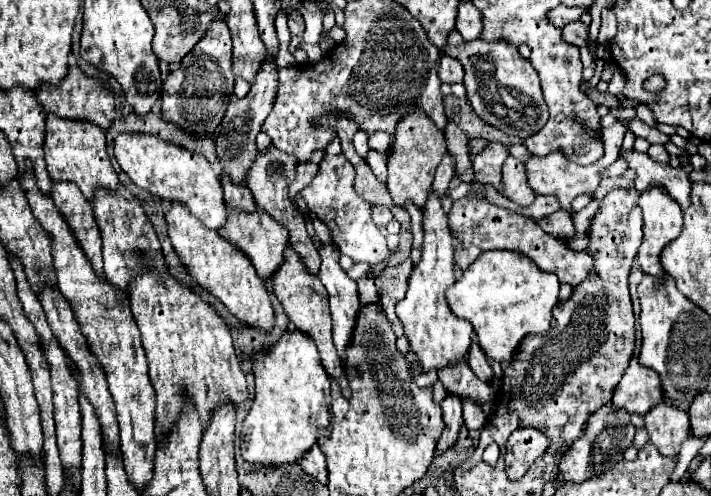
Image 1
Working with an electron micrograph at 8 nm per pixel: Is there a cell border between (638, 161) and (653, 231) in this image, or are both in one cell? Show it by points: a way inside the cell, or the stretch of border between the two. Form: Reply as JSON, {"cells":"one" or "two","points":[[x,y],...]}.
{"cells":"two","points":[[641,193],[647,191],[651,186],[663,187],[663,191],[668,192],[680,204],[683,211]]}

